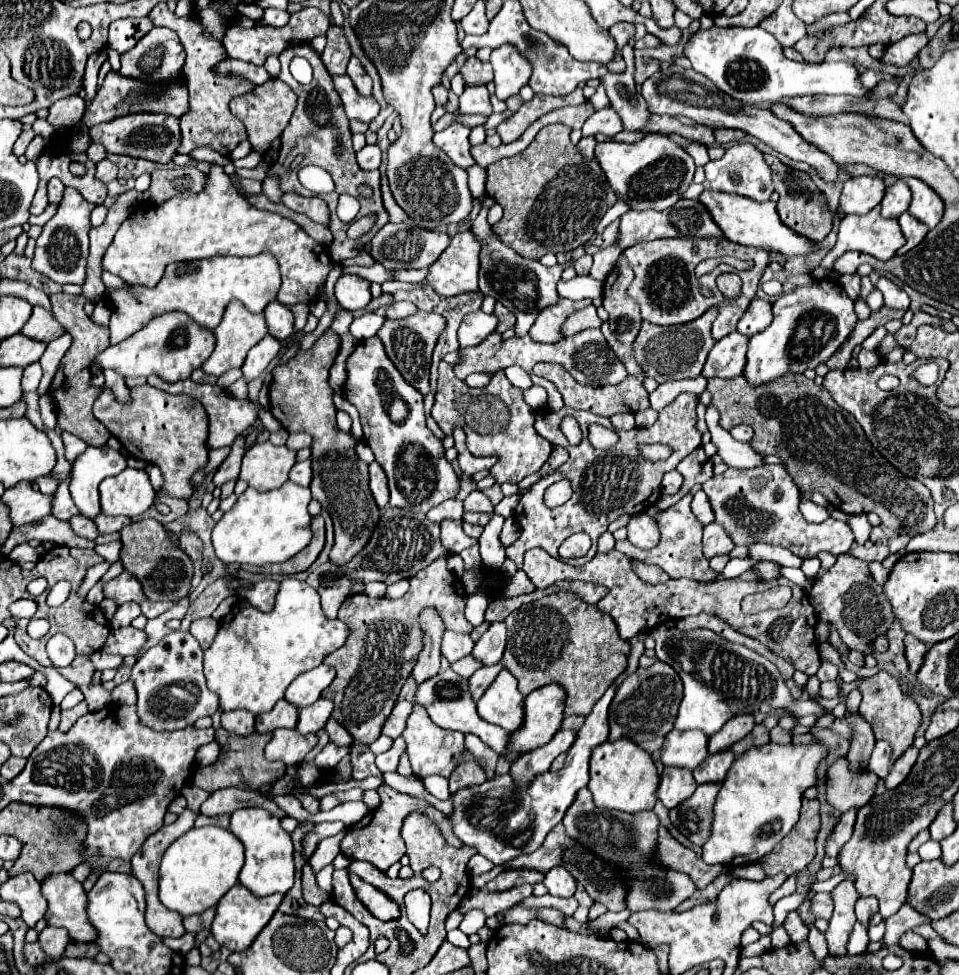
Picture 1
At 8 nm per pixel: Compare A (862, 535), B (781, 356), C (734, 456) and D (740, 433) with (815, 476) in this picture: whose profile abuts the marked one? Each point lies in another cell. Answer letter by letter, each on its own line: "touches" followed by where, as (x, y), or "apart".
A: touches (857, 514)
B: touches (769, 381)
C: touches (719, 417)
D: touches (747, 425)

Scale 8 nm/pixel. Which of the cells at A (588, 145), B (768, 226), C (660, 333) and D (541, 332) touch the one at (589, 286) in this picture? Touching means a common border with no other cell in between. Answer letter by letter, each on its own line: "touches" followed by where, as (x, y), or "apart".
A: apart
B: apart
C: apart
D: touches (576, 301)

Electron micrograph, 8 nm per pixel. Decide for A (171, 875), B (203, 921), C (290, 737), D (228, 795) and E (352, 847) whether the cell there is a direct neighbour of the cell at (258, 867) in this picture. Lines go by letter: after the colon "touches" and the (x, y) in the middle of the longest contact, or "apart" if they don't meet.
A: touches (243, 849)
B: apart
C: apart
D: touches (257, 807)
E: apart

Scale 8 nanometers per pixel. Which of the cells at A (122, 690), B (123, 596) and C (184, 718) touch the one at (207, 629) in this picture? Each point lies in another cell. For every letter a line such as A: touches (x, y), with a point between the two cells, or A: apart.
A: apart
B: apart
C: touches (196, 640)

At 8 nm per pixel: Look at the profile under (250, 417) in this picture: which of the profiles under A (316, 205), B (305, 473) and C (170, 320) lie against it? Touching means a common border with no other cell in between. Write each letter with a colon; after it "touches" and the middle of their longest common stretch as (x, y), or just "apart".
A: apart
B: apart
C: touches (167, 380)

